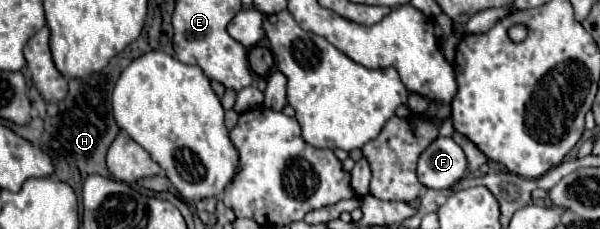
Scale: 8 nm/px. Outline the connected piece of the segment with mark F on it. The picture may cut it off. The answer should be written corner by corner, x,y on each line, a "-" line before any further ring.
438,137
420,155
416,175
428,189
448,189
468,169
462,147
452,137

